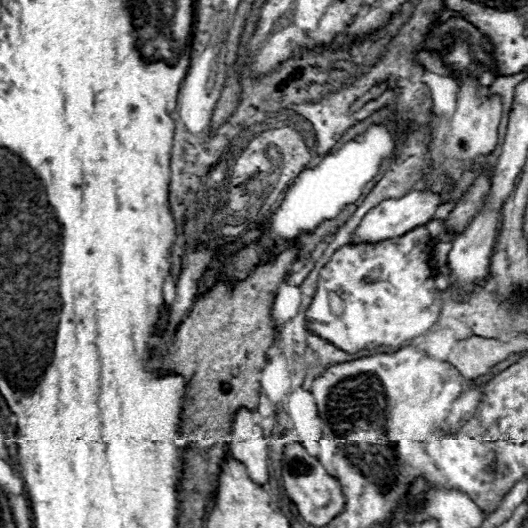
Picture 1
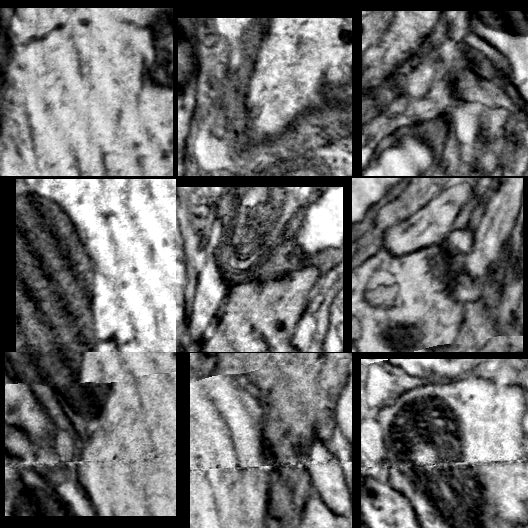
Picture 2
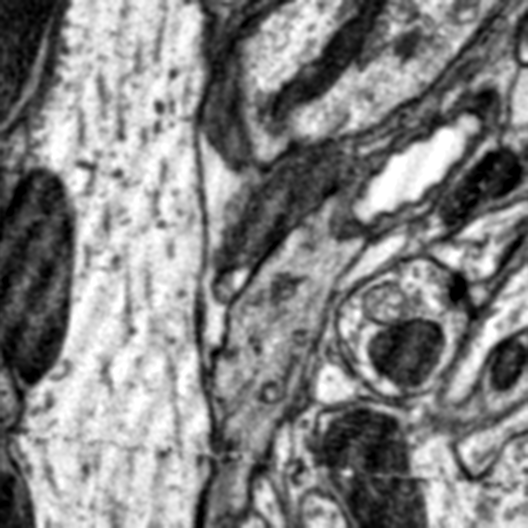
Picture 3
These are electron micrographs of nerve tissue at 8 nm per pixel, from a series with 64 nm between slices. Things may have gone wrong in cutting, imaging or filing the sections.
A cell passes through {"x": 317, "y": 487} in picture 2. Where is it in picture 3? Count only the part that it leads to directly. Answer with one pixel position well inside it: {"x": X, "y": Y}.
{"x": 265, "y": 503}

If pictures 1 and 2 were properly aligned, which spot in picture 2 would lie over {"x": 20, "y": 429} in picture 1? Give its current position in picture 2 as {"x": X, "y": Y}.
{"x": 84, "y": 450}

